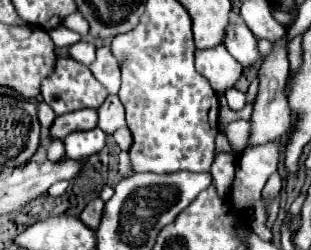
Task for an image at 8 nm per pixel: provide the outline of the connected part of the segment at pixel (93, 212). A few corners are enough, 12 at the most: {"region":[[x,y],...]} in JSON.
{"region":[[92,199],[80,219],[96,231],[102,219],[104,201]]}

